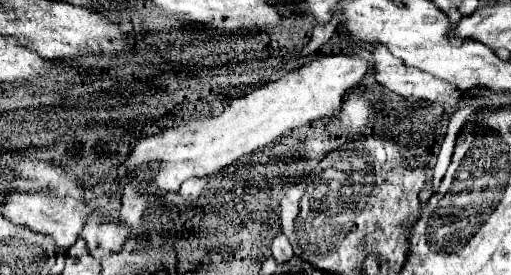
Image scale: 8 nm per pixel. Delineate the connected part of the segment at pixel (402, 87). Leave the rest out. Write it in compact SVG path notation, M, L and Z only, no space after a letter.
M372 46L372 76L378 84L396 92L398 96L416 96L446 108L454 108L464 92L450 82L438 80L418 68L404 66L400 58L392 56L384 46Z

